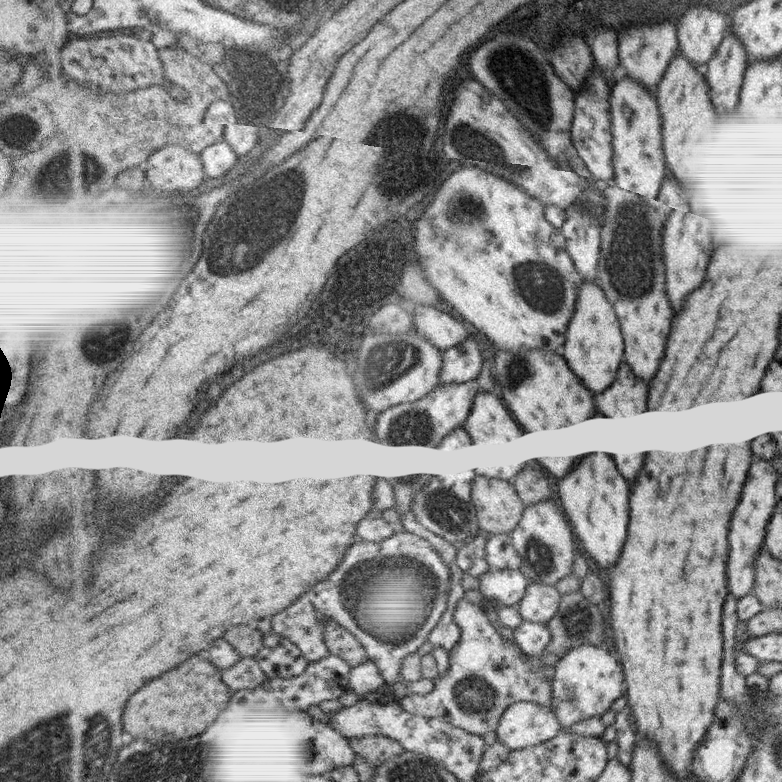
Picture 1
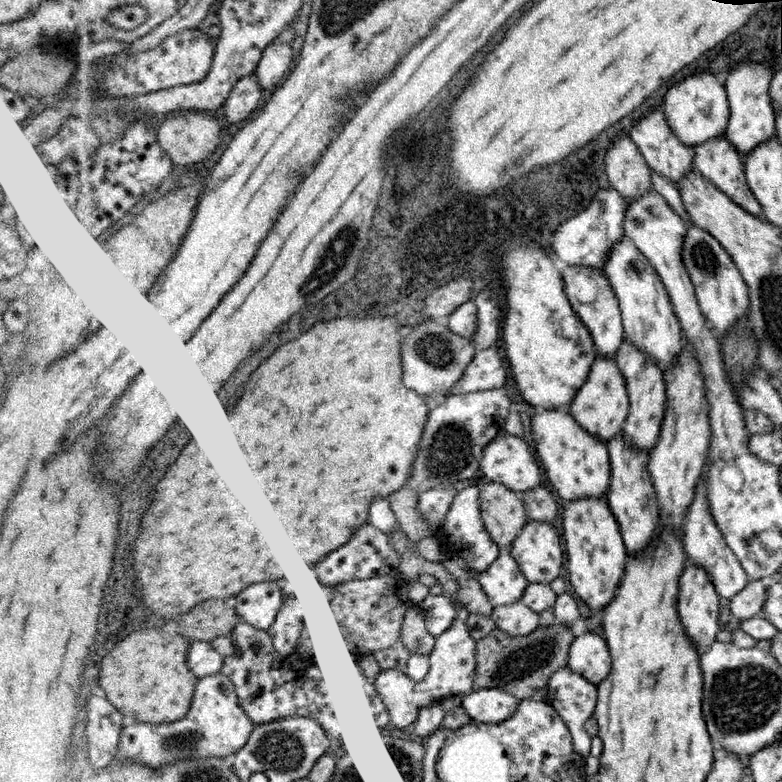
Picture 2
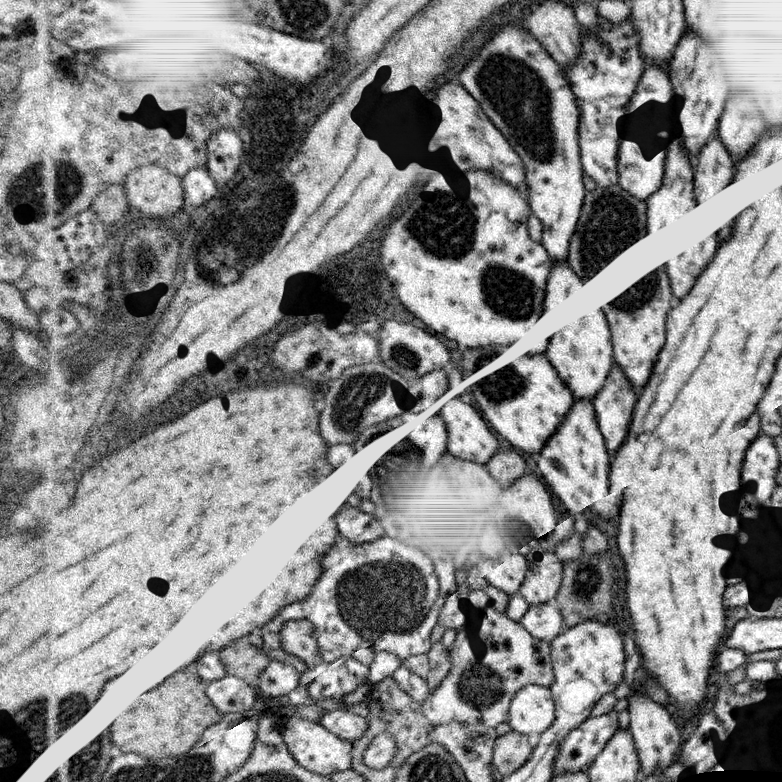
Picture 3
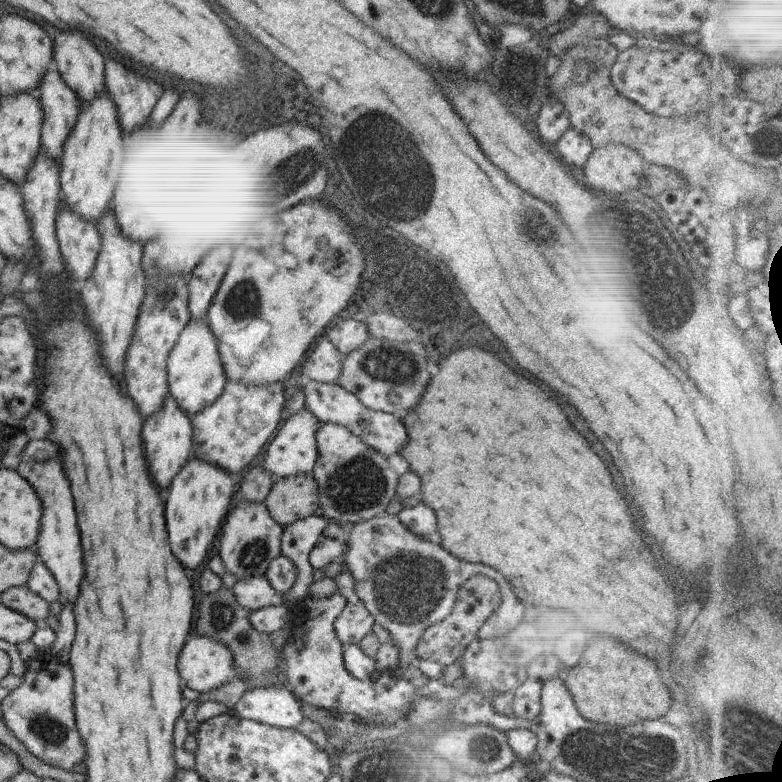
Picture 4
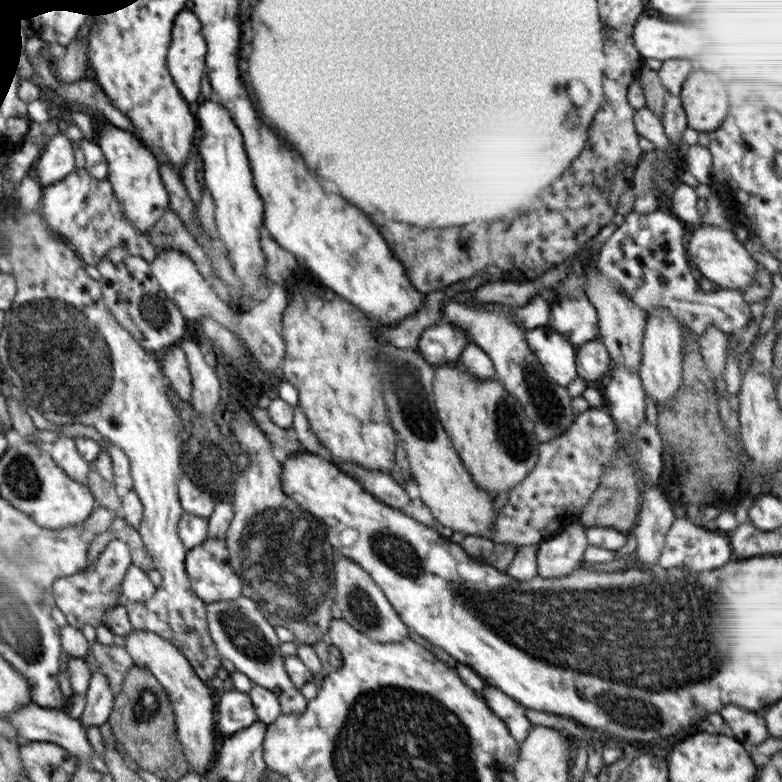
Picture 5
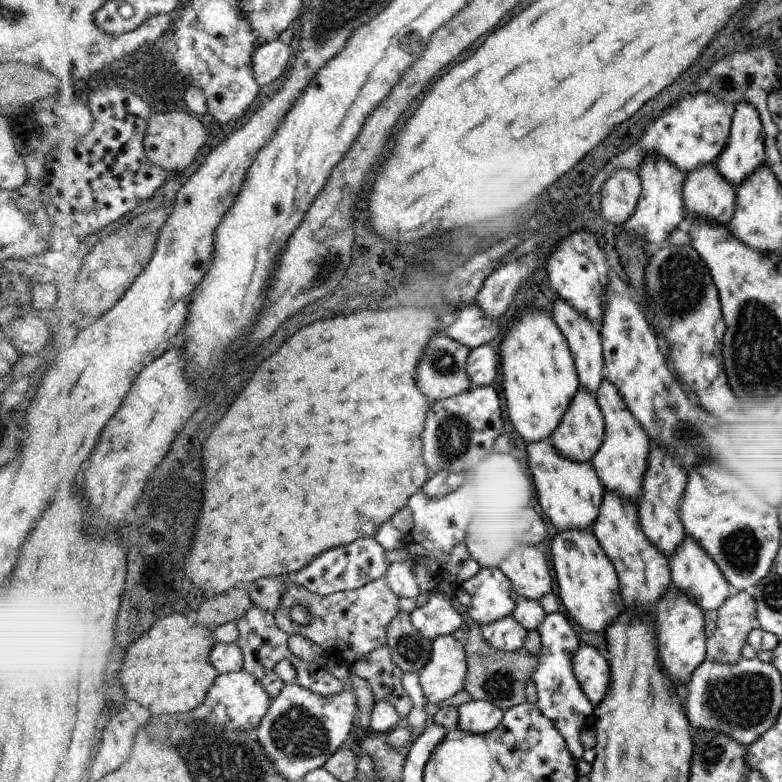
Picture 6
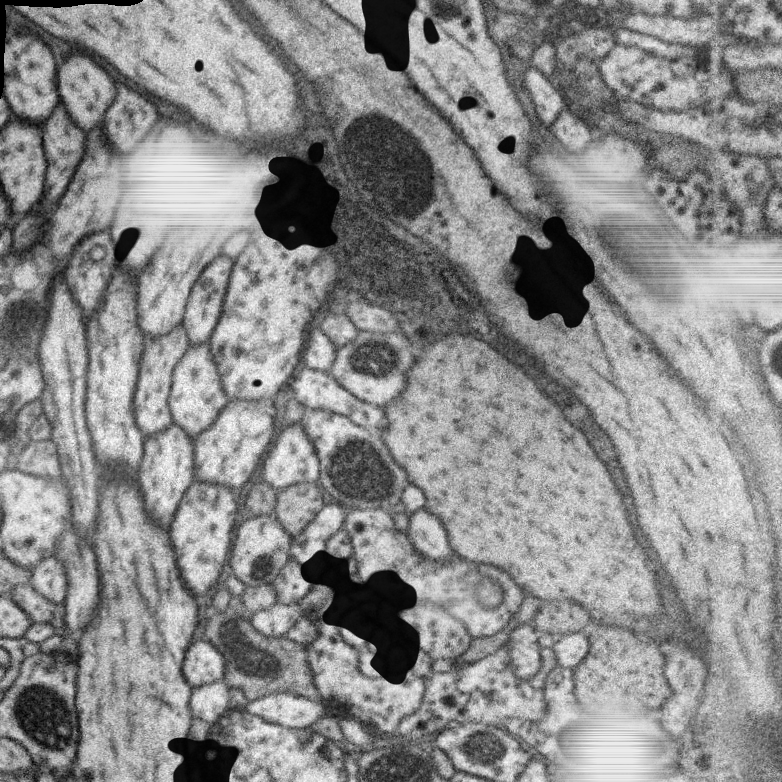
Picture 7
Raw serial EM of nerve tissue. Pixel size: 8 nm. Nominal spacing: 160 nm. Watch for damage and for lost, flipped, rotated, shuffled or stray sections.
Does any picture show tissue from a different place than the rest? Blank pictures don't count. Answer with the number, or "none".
5

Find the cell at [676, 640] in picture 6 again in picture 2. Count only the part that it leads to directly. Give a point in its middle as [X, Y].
[699, 599]

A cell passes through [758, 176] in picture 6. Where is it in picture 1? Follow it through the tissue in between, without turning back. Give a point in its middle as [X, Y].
[770, 107]

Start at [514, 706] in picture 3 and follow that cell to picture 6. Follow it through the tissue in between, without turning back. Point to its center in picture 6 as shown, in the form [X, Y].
[475, 717]

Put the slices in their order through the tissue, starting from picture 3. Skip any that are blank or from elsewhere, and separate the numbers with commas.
3, 1, 4, 7, 2, 6

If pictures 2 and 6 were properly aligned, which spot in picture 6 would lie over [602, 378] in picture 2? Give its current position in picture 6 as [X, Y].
[583, 389]

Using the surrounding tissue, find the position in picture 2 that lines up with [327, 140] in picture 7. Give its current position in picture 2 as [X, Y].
[468, 132]

